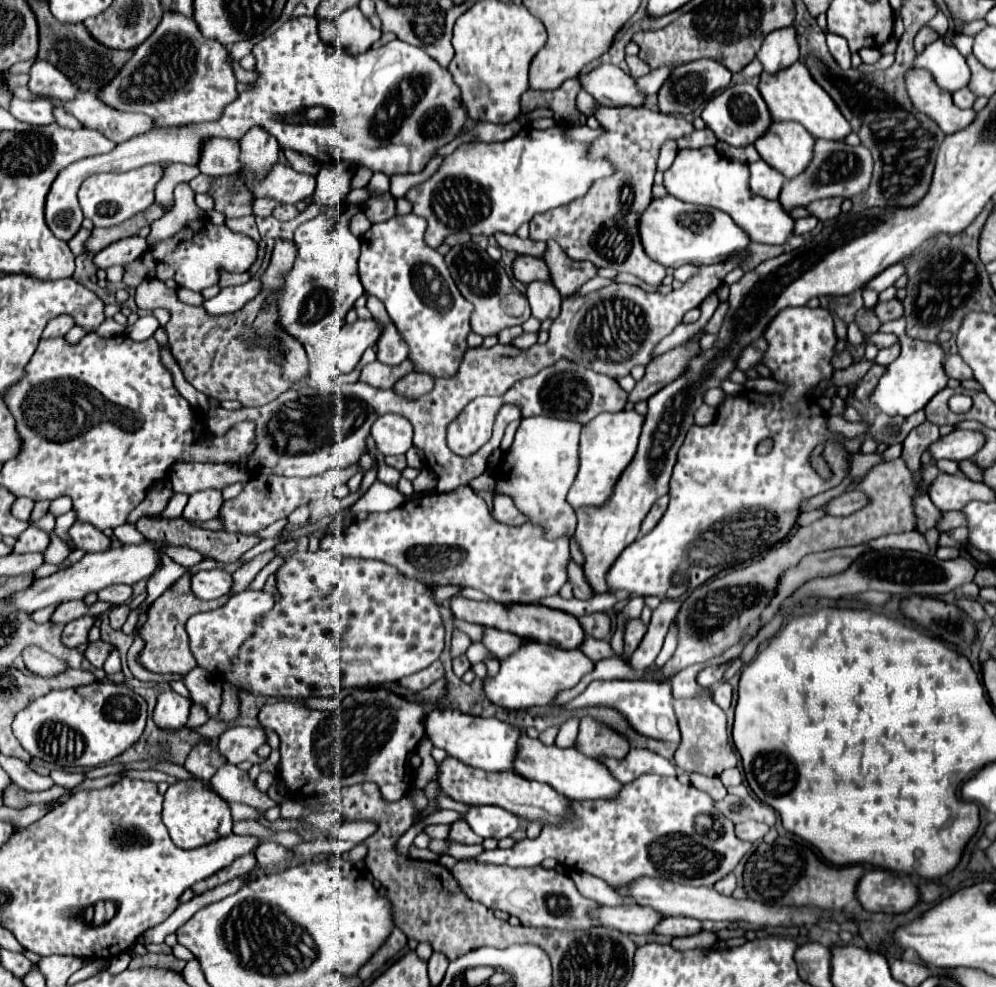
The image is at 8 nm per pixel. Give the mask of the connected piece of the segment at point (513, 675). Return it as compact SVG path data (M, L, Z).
M524 641L508 657L500 659L500 671L494 677L484 677L484 693L504 709L524 709L534 705L548 705L562 689L574 687L586 673L594 669L594 663L580 649L558 649L554 645L542 645L538 641Z

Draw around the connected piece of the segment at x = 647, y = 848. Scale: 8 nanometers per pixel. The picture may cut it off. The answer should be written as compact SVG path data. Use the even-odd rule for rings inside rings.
M642 775L636 781L624 785L622 793L612 801L574 801L576 819L562 827L544 827L538 839L518 841L512 849L494 849L484 851L474 857L478 863L486 865L506 865L506 867L536 867L544 859L554 857L560 865L570 871L590 873L604 879L610 887L628 885L630 881L648 875L648 877L664 877L682 885L706 885L712 887L716 881L734 871L734 867L742 861L742 857L752 849L752 843L742 841L734 833L734 823L720 815L714 809L714 799L696 789L694 785L682 785L676 777L658 777L658 775ZM710 815L712 829L696 831L696 817Z

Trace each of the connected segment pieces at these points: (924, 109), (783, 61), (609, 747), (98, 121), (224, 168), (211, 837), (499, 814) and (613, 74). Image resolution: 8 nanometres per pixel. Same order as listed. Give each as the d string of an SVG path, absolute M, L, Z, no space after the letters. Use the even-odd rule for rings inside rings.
M910 69L904 75L906 93L920 113L926 113L945 134L952 134L970 125L974 119L974 109L955 107L952 95L940 89L928 71Z
M794 27L776 29L774 33L770 33L770 37L766 37L766 41L762 43L762 49L758 51L756 59L762 63L764 73L770 75L796 63L798 43L794 35Z
M584 717L580 721L580 731L578 739L574 745L582 755L592 757L592 759L602 759L602 757L616 757L622 759L626 757L630 745L624 737L614 733L612 729L596 723L590 717Z
M82 91L82 93L76 93L74 99L78 99L78 121L86 129L96 129L116 143L122 143L122 141L128 141L130 137L138 137L140 133L158 129L150 121L150 117L140 113L122 113L106 105L94 93Z
M210 137L202 145L202 157L198 161L200 173L204 175L232 175L240 169L240 141L226 141L226 137Z
M180 779L174 785L168 787L164 793L164 811L162 811L164 825L168 827L168 833L172 841L182 849L194 849L202 847L206 843L212 843L224 835L232 833L232 817L230 817L230 805L218 797L210 789L208 783L202 779Z
M492 805L470 807L464 813L464 819L468 821L470 829L480 837L496 837L496 839L512 835L520 825L520 819L516 815Z
M598 65L588 75L580 75L578 79L582 89L606 107L642 107L646 101L646 95L638 89L636 79L616 65Z

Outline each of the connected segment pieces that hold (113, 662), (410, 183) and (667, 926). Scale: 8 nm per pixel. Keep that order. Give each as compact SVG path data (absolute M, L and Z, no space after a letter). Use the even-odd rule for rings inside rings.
M112 651L110 657L106 659L106 665L102 667L106 671L106 675L114 675L114 673L120 673L122 667L120 667L120 657L118 657L118 651Z
M438 155L438 157L434 157L434 161L430 161L430 163L426 165L426 169L424 169L424 171L420 171L420 173L392 175L392 179L390 179L390 185L392 185L392 195L394 195L396 199L406 197L408 189L412 189L414 185L420 185L422 181L426 181L426 179L428 179L434 171L438 171L438 167L442 165L442 161L444 161L444 157L442 157L442 155Z
M664 917L654 927L654 933L670 935L670 937L680 937L680 935L698 933L700 929L702 929L702 923L698 919L690 919L690 917Z

